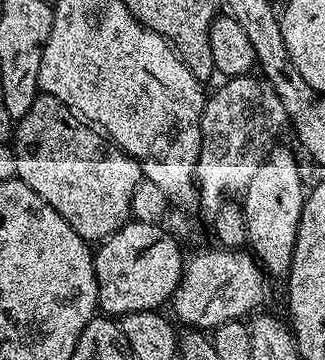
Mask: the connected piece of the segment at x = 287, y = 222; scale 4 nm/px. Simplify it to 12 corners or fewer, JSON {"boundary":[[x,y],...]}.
{"boundary":[[275,145],[241,195],[248,246],[289,275],[307,191]]}

